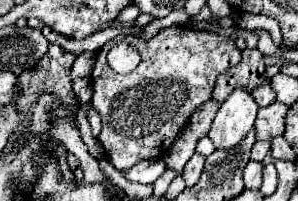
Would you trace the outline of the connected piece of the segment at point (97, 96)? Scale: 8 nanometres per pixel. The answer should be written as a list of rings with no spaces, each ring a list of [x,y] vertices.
[[[182,25],[168,27],[168,29],[162,29],[154,39],[150,39],[146,43],[136,41],[136,49],[142,55],[138,69],[128,75],[118,75],[106,63],[108,49],[116,41],[118,39],[108,41],[98,51],[98,57],[96,57],[96,63],[92,69],[92,79],[96,79],[96,81],[92,81],[92,89],[94,89],[92,107],[102,117],[102,131],[98,135],[98,141],[104,147],[106,157],[118,171],[126,171],[142,159],[162,157],[172,147],[174,139],[178,137],[182,127],[188,123],[190,115],[202,103],[206,103],[210,99],[216,79],[240,63],[240,49],[234,45],[232,39],[228,39],[226,35],[214,33],[214,31],[198,31],[198,29],[190,29],[190,27],[182,27]]]

